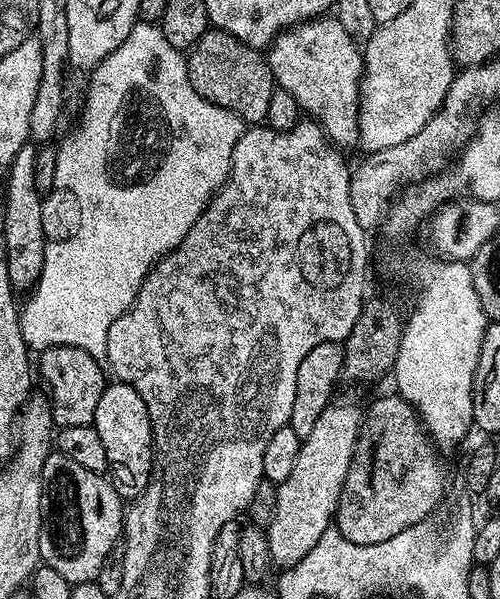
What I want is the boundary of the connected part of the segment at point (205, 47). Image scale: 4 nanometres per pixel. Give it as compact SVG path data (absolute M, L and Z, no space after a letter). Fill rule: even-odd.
M209 29L202 33L202 37L198 37L196 44L187 52L186 58L188 60L190 85L194 85L196 92L205 101L211 103L213 107L221 107L230 113L234 113L248 125L260 125L267 120L270 97L278 88L276 80L272 78L272 70L267 58L257 48L238 41L238 37L234 37L225 31Z

